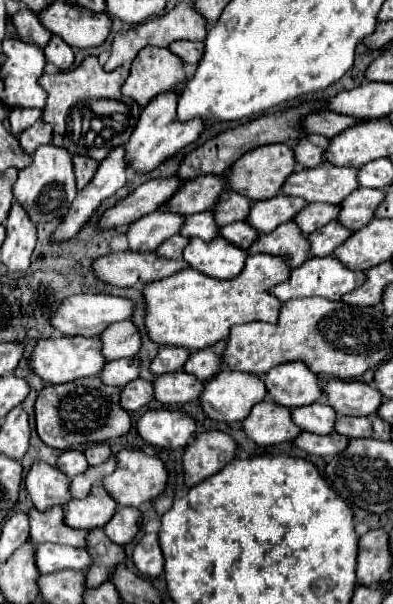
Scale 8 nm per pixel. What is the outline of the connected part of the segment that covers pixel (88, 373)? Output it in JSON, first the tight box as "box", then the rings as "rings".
{"box":[28,337,106,385],"rings":[[[50,337],[50,339],[40,339],[36,343],[28,367],[42,381],[50,385],[60,385],[82,377],[92,377],[102,369],[104,363],[106,361],[100,355],[100,341],[94,337]]]}

